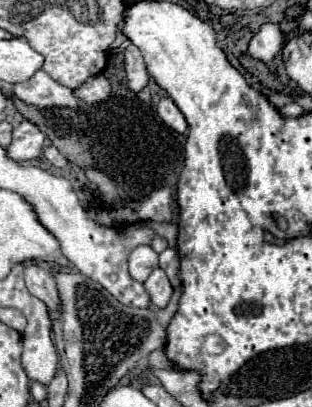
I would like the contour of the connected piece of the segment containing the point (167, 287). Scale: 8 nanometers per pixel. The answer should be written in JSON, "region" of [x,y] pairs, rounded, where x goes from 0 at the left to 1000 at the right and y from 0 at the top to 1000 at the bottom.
{"region":[[[494,658],[494,668],[474,678],[474,688],[462,693],[462,708],[481,727],[481,742],[506,757],[526,757],[551,727],[551,698],[538,693],[532,673],[519,658]]]}

